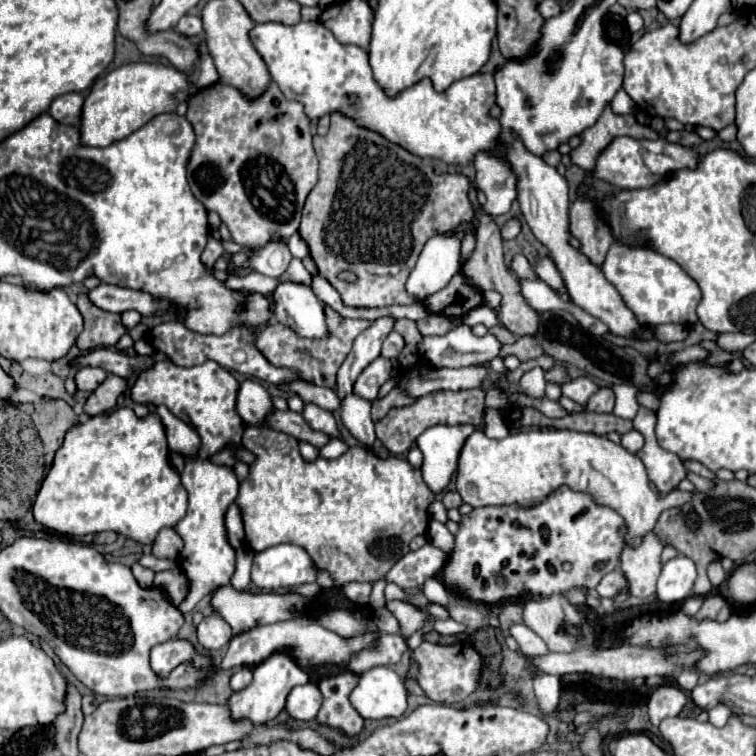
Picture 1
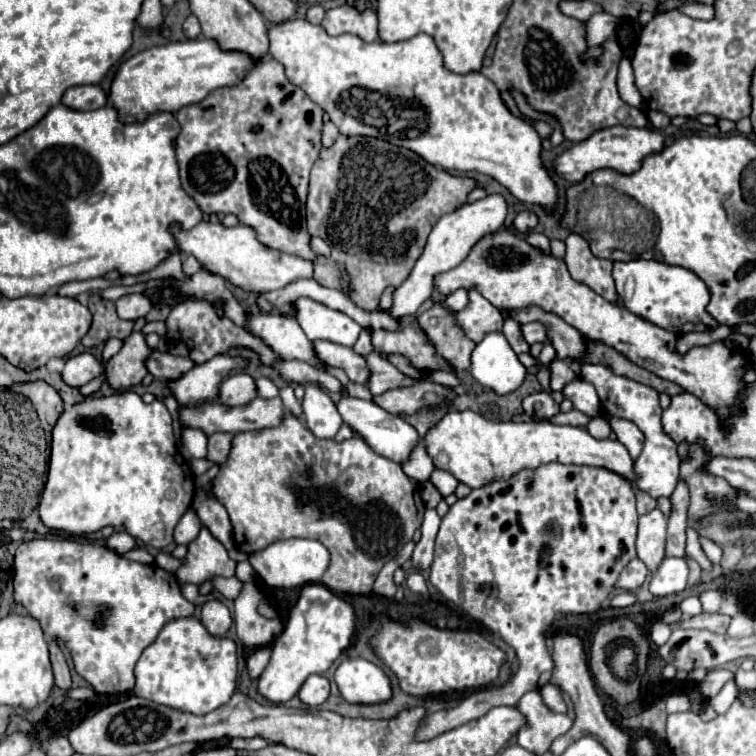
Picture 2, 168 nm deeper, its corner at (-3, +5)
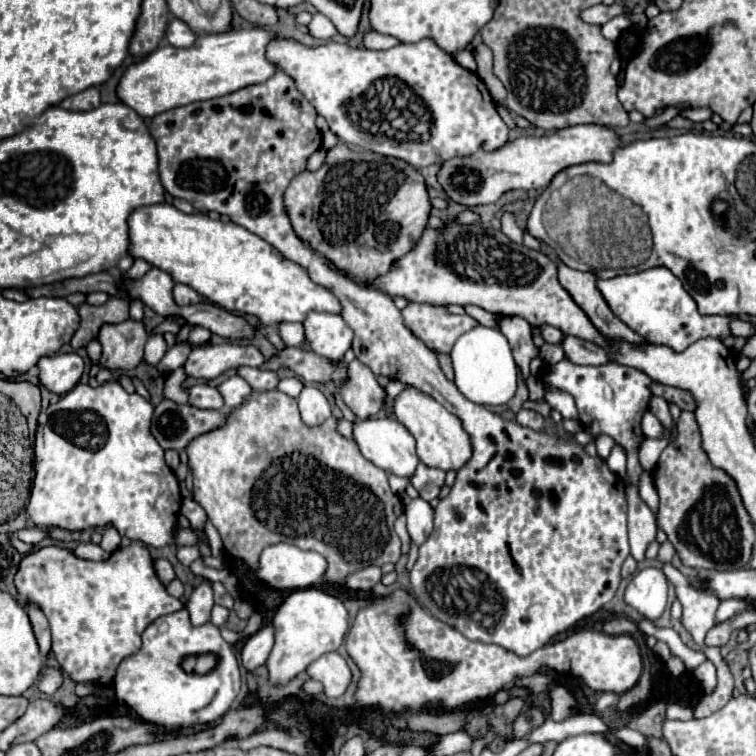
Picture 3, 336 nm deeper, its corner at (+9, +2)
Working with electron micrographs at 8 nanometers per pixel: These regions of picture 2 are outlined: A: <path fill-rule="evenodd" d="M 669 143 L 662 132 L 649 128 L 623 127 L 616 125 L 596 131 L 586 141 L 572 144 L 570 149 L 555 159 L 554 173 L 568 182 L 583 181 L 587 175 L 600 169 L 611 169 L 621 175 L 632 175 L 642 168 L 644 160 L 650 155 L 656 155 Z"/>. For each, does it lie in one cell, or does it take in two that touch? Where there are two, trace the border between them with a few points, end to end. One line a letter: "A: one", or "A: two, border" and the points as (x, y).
A: one

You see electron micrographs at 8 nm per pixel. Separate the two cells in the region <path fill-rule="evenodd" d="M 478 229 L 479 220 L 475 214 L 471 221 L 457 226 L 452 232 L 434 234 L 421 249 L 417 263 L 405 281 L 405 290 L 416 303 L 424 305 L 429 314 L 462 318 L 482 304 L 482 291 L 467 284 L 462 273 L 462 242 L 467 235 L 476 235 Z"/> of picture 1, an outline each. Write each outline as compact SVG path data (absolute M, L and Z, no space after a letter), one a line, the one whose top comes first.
M475 214L472 216L471 221L457 226L452 232L434 234L427 240L423 249L421 249L413 271L405 281L405 290L407 290L410 296L413 296L416 303L422 304L433 293L437 293L439 290L445 288L445 286L448 286L451 279L459 271L462 271L462 242L464 242L464 238L467 235L476 235L478 229L479 220L478 215Z
M459 271L448 286L426 298L422 305L429 314L462 318L482 302L482 291L467 284L462 271Z

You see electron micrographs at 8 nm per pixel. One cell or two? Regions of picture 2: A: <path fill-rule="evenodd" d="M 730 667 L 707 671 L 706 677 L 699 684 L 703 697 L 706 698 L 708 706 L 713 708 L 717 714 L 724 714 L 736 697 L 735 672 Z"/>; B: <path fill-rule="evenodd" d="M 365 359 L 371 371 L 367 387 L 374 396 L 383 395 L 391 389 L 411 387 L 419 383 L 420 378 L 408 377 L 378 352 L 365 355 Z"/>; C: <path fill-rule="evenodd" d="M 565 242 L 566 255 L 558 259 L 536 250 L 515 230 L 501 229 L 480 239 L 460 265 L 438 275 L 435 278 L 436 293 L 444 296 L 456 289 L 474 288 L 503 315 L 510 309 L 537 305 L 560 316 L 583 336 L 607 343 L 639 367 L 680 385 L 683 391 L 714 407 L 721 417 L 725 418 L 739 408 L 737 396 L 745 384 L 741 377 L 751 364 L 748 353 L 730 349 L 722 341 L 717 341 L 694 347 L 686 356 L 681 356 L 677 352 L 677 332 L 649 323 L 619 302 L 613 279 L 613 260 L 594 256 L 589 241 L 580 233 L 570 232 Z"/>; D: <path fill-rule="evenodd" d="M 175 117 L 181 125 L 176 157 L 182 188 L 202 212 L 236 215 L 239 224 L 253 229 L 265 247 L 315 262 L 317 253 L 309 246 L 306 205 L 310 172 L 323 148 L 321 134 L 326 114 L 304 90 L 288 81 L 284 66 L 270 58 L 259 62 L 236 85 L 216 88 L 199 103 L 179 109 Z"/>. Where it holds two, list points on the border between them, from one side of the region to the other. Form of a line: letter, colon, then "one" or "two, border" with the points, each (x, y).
A: two, border (733, 681), (728, 681), (707, 701)
B: one
C: two, border (563, 259), (563, 263), (573, 278), (583, 282), (607, 300), (618, 302)
D: one

